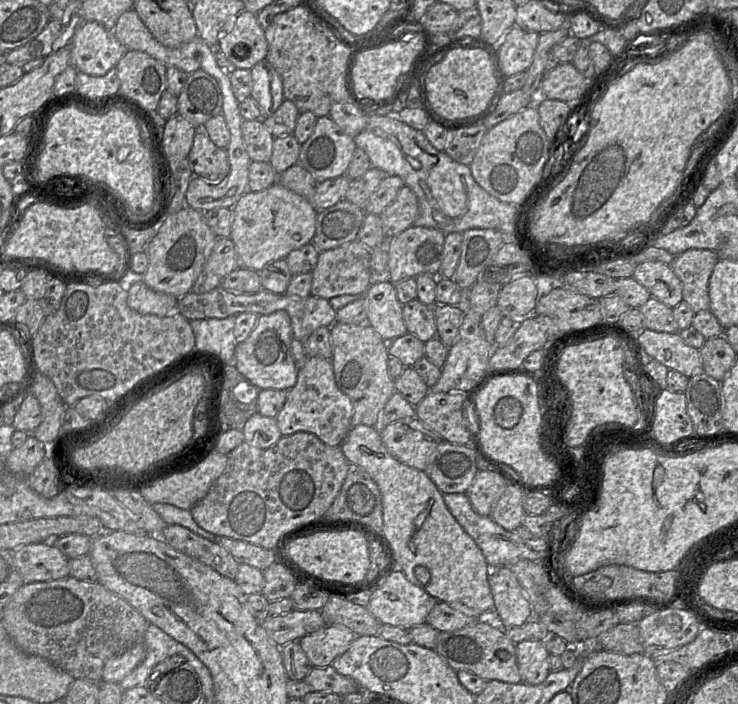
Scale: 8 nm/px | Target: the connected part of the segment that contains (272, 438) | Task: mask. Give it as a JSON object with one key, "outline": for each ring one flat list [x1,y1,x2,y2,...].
{"outline":[[258,412,247,420,242,432,246,443,260,449,275,445,282,437,276,418,266,417]]}

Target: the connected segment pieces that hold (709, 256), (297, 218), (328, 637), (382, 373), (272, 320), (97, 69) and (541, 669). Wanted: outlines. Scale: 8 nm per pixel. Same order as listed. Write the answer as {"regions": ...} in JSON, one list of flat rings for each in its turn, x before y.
{"regions":[[[691,248,674,255,670,264,682,283,683,301,696,314,710,310,709,280,719,259,716,251]],[[278,182,261,191,247,191,232,207,230,239,235,246,239,266,259,272,269,263,285,259,291,251,311,243,317,213,310,199]],[[326,625,303,636,298,642,311,665,324,668,346,652,355,637,344,625]],[[335,322,330,327,330,335,333,349,331,362,335,381,353,405,351,427,357,425,378,427,378,417,395,392,395,380,389,376,387,369,390,358,388,343,369,324]],[[279,310,260,316,246,340,236,345,234,365,237,370,260,390,290,390,297,381,298,367,292,356,293,332,287,312]],[[87,21,76,30,69,45,71,65,78,72,103,76,114,68,126,49,115,38,113,31,96,21]],[[524,640,516,644,516,658,522,683,541,684,549,675,551,653,542,641]]]}

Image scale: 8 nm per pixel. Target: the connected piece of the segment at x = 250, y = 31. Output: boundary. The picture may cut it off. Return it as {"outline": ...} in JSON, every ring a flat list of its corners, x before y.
{"outline":[[245,10,240,12,232,30,219,38,214,49,219,49,238,69,251,70,264,60,268,43,256,14]]}

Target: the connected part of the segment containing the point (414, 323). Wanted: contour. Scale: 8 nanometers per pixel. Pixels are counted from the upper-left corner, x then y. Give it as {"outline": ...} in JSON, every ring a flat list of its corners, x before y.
{"outline":[[418,299,403,305,403,318,407,332,422,342,437,337,437,327,433,306,427,306]]}

